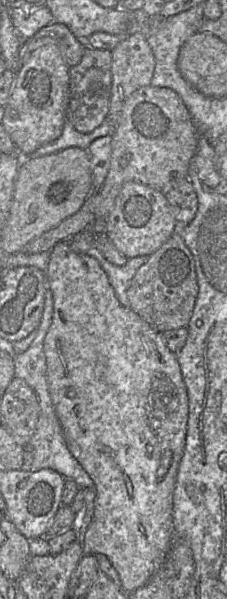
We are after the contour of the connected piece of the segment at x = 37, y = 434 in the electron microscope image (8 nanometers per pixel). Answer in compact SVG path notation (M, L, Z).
M42 410L34 434L24 448L22 469L28 471L53 469L65 480L74 481L79 488L94 489L93 480L67 447L56 412L52 421L41 421L41 414Z

